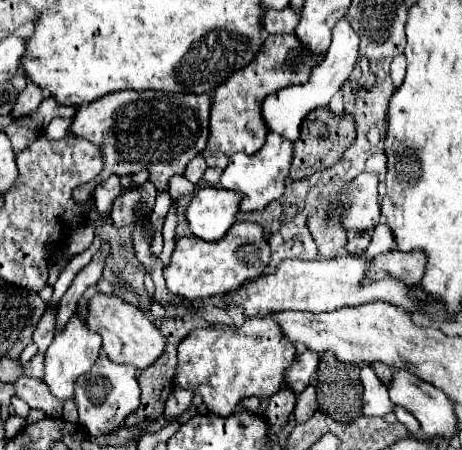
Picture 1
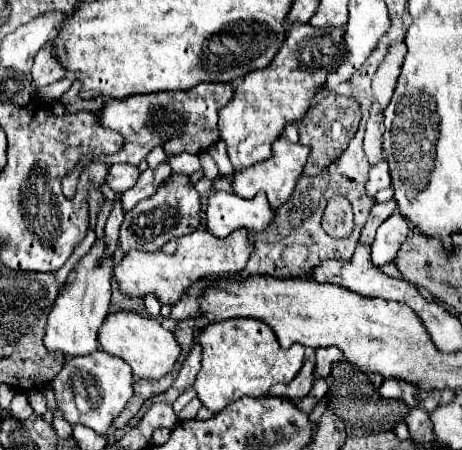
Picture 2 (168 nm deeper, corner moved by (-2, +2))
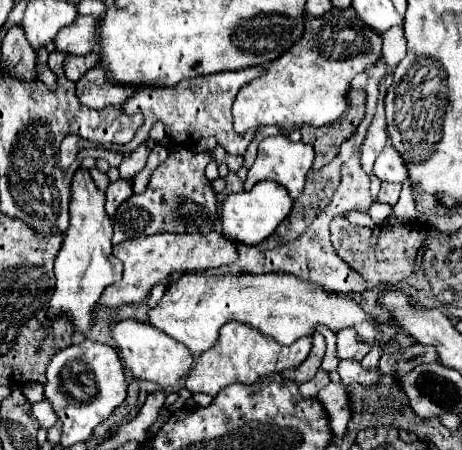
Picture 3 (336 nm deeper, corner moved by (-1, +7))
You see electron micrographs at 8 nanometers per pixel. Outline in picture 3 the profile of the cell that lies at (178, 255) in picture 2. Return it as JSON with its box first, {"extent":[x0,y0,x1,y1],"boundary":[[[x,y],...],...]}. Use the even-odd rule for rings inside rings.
{"extent":[100,232,236,308],"boundary":[[[220,232],[210,234],[154,234],[146,238],[126,240],[112,248],[114,256],[124,264],[124,278],[104,290],[100,296],[100,306],[118,308],[126,304],[140,304],[144,296],[152,290],[156,282],[174,272],[202,272],[210,268],[220,268],[236,260],[236,242],[226,240]]]}

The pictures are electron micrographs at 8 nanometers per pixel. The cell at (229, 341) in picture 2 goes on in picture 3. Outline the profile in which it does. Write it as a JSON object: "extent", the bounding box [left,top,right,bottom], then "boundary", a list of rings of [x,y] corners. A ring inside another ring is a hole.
{"extent":[184,322,312,396],"boundary":[[[228,322],[222,326],[218,342],[198,358],[196,366],[184,378],[184,386],[192,394],[204,392],[204,394],[216,396],[228,384],[234,384],[234,382],[254,384],[258,378],[268,376],[272,372],[296,368],[298,364],[302,364],[308,358],[310,348],[312,348],[312,336],[304,336],[304,338],[296,340],[292,346],[282,346],[282,344],[276,344],[276,340],[260,334],[258,330],[252,330],[250,326],[238,324],[238,322]]]}

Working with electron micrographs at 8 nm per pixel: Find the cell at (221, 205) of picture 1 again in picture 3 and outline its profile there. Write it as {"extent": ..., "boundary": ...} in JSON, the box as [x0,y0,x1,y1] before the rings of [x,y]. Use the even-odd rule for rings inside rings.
{"extent":[222,182,294,246],"boundary":[[[260,182],[250,192],[238,192],[226,196],[222,204],[222,234],[238,244],[256,246],[266,240],[276,226],[288,216],[294,200],[288,196],[288,190],[276,182]]]}

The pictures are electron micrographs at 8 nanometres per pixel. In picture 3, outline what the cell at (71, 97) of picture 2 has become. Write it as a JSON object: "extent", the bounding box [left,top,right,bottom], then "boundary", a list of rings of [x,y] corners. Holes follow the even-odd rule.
{"extent":[76,66,136,108],"boundary":[[[94,66],[76,82],[76,94],[88,108],[104,108],[108,104],[120,108],[124,100],[134,94],[136,88],[124,84],[112,84],[100,66]]]}

